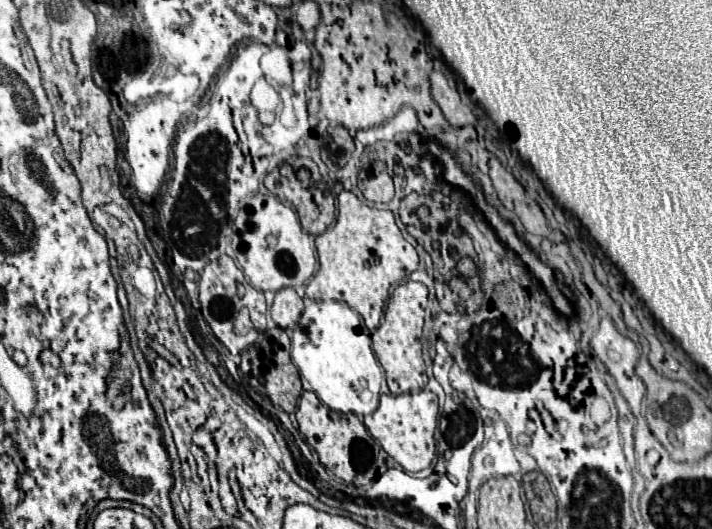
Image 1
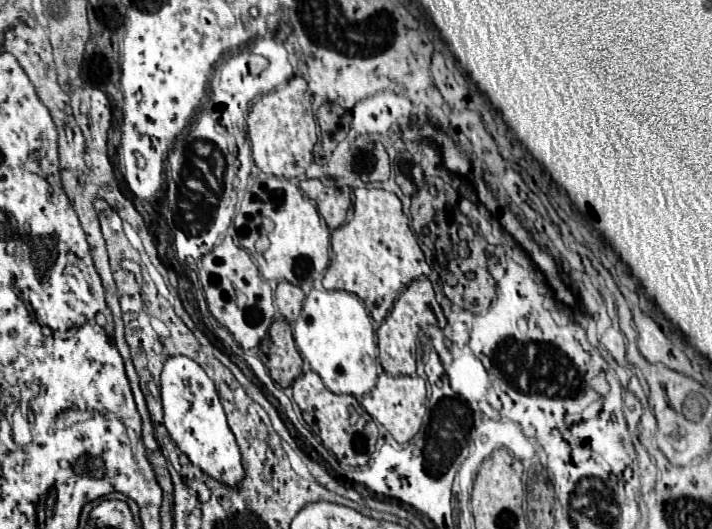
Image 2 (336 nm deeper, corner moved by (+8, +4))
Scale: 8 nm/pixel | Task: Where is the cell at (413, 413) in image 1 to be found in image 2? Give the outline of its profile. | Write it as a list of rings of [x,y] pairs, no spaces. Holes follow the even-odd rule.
[[[381,373],[377,377],[375,389],[361,399],[365,411],[377,423],[381,423],[397,443],[409,443],[417,435],[421,427],[421,419],[427,411],[425,403],[427,403],[427,389],[421,377],[391,377],[387,373]]]

